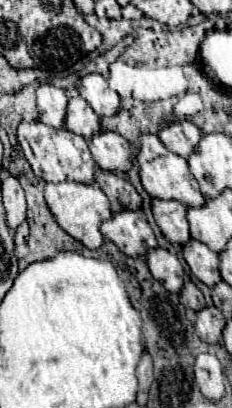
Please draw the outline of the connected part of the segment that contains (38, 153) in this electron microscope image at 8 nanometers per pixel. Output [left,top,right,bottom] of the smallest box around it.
[18,119,96,183]

